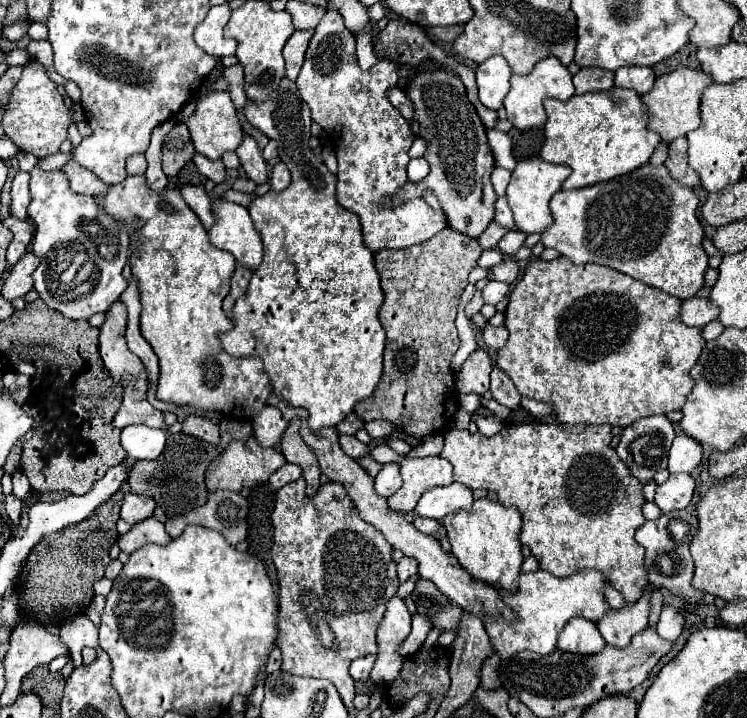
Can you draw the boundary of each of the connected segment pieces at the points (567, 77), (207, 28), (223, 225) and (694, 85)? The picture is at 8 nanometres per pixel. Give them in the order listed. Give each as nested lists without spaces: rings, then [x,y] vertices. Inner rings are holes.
[[[548,56],[548,58],[540,60],[530,74],[526,74],[526,76],[512,74],[512,88],[504,98],[504,108],[508,112],[508,120],[514,124],[514,128],[528,130],[534,126],[542,126],[546,122],[546,118],[548,118],[546,110],[544,110],[546,98],[568,100],[572,94],[574,94],[572,74],[556,56]]]
[[[228,2],[220,4],[220,6],[212,6],[208,16],[204,18],[204,22],[198,24],[194,30],[194,40],[210,56],[224,58],[224,56],[232,56],[236,52],[236,40],[224,38],[224,34],[222,34],[226,22],[230,20],[230,14],[232,14],[232,10],[230,10]]]
[[[222,196],[214,200],[212,208],[216,222],[208,230],[210,244],[228,250],[234,254],[236,262],[242,260],[242,264],[256,270],[262,260],[262,242],[260,234],[252,226],[248,210],[240,204],[224,200]]]
[[[676,68],[668,74],[662,74],[660,78],[656,78],[654,86],[650,92],[642,94],[642,102],[648,108],[650,120],[648,120],[648,128],[658,132],[662,136],[664,142],[672,142],[678,136],[686,136],[686,132],[698,128],[700,124],[700,100],[702,100],[702,92],[708,84],[712,84],[714,80],[710,76],[706,76],[704,72],[692,70],[692,68]]]

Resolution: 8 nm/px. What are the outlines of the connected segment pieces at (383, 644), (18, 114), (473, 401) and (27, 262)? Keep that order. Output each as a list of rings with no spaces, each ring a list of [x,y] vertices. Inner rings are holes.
[[[394,596],[388,604],[386,604],[386,614],[384,614],[384,620],[378,628],[378,654],[376,654],[376,662],[372,669],[370,678],[377,684],[388,684],[393,682],[399,676],[402,662],[404,662],[404,656],[398,652],[400,644],[406,640],[406,636],[410,634],[410,612],[404,604],[402,598]]]
[[[30,60],[22,70],[22,80],[12,90],[8,108],[4,110],[4,132],[22,152],[30,152],[36,158],[46,158],[58,152],[60,144],[68,138],[70,124],[70,108],[64,104],[58,86],[48,78],[46,68],[40,62]]]
[[[464,394],[464,396],[458,396],[458,404],[460,404],[462,410],[474,414],[474,412],[478,410],[478,406],[480,406],[480,396],[476,396],[476,394]]]
[[[32,252],[24,254],[16,262],[16,266],[10,270],[10,276],[6,278],[4,288],[2,288],[2,294],[8,302],[12,302],[16,298],[24,298],[32,290],[32,272],[38,264],[40,264],[40,260]]]

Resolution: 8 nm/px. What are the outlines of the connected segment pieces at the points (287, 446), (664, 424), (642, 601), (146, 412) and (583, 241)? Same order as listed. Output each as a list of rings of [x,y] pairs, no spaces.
[[[294,418],[288,426],[288,430],[284,432],[280,446],[282,446],[282,454],[288,462],[302,466],[304,480],[306,480],[306,486],[308,486],[306,494],[314,496],[314,492],[318,492],[318,488],[320,488],[320,466],[318,466],[314,452],[300,438],[298,430],[300,430],[300,418]]]
[[[644,416],[624,428],[620,442],[616,446],[616,454],[640,482],[648,482],[654,478],[658,470],[666,468],[672,440],[674,440],[674,424],[666,416]]]
[[[646,584],[642,590],[642,596],[638,598],[636,604],[628,608],[614,610],[610,608],[600,620],[598,620],[598,630],[602,638],[618,648],[624,648],[630,644],[632,636],[642,632],[648,626],[648,614],[650,614],[650,592],[654,586]]]
[[[118,300],[106,314],[106,322],[100,328],[100,354],[104,360],[104,366],[108,368],[112,380],[116,384],[122,386],[124,394],[122,394],[122,404],[120,410],[114,418],[114,426],[116,428],[124,428],[126,424],[146,424],[150,428],[164,428],[164,414],[160,410],[156,410],[148,400],[146,400],[146,390],[148,390],[148,374],[146,368],[142,364],[142,360],[132,354],[126,346],[126,306]]]
[[[642,166],[638,170],[634,170],[632,174],[624,174],[620,178],[614,178],[610,182],[600,182],[600,184],[594,184],[594,186],[586,186],[586,188],[580,188],[580,190],[560,190],[558,194],[552,196],[550,200],[550,212],[552,212],[552,226],[548,226],[540,236],[542,236],[542,244],[544,248],[552,248],[556,250],[558,254],[570,258],[574,264],[586,264],[586,262],[598,262],[598,264],[604,264],[604,266],[612,266],[648,286],[654,286],[654,288],[660,288],[662,292],[668,292],[670,296],[676,296],[680,300],[688,300],[692,296],[696,296],[696,292],[702,288],[702,282],[704,282],[704,270],[708,268],[708,256],[704,254],[704,248],[700,246],[702,244],[702,226],[700,226],[700,220],[696,216],[696,208],[698,208],[698,196],[692,188],[684,188],[682,184],[678,184],[666,166]]]

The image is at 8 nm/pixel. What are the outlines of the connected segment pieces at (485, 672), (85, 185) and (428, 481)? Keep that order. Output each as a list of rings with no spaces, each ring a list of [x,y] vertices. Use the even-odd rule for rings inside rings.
[[[496,652],[488,658],[484,658],[482,668],[480,668],[480,686],[482,688],[494,690],[494,688],[502,686],[498,680],[498,662],[500,662],[500,656]]]
[[[72,160],[66,162],[60,170],[68,176],[72,190],[78,194],[106,194],[110,188],[102,180],[98,180],[98,176],[94,176],[82,166],[76,166]]]
[[[404,458],[400,460],[404,478],[402,488],[388,498],[388,506],[396,512],[412,512],[420,496],[434,486],[452,484],[452,464],[446,458]]]

